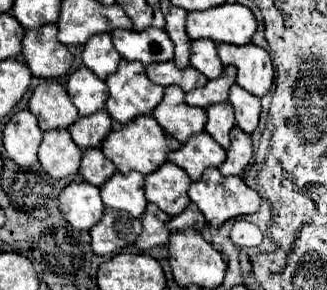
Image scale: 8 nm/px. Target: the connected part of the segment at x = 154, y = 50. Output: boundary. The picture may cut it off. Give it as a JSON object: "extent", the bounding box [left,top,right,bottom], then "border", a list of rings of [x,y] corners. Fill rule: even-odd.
{"extent":[111,27,173,65],"border":[[[155,27],[143,31],[115,29],[111,33],[111,39],[125,61],[141,61],[143,65],[151,65],[173,59],[173,45],[165,29]]]}

